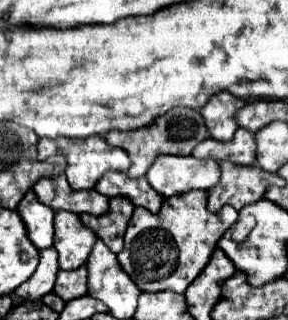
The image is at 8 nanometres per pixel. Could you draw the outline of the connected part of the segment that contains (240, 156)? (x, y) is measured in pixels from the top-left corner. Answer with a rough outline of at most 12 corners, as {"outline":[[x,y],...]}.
{"outline":[[240,127],[230,141],[198,143],[198,159],[256,163],[254,133]]}

